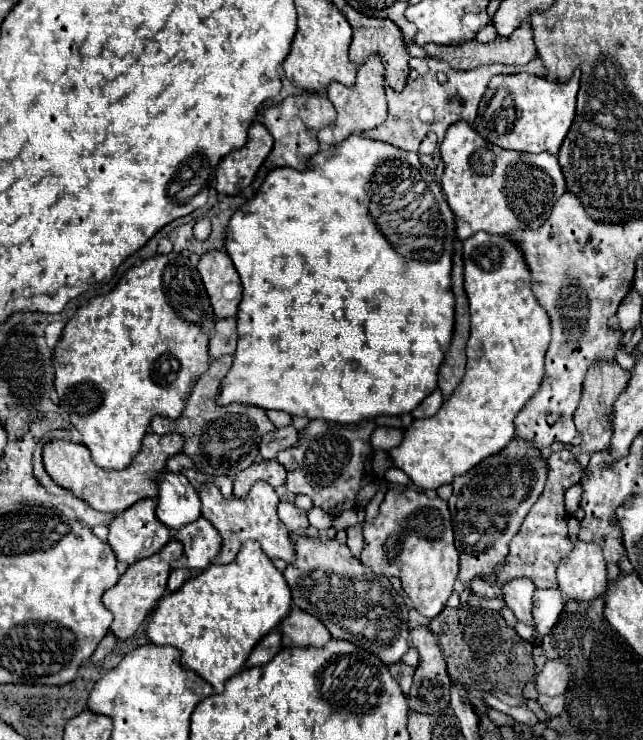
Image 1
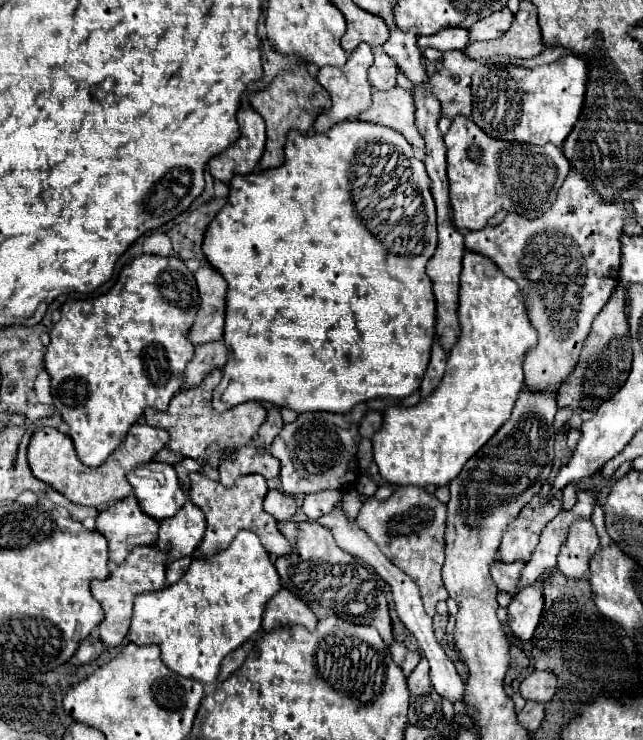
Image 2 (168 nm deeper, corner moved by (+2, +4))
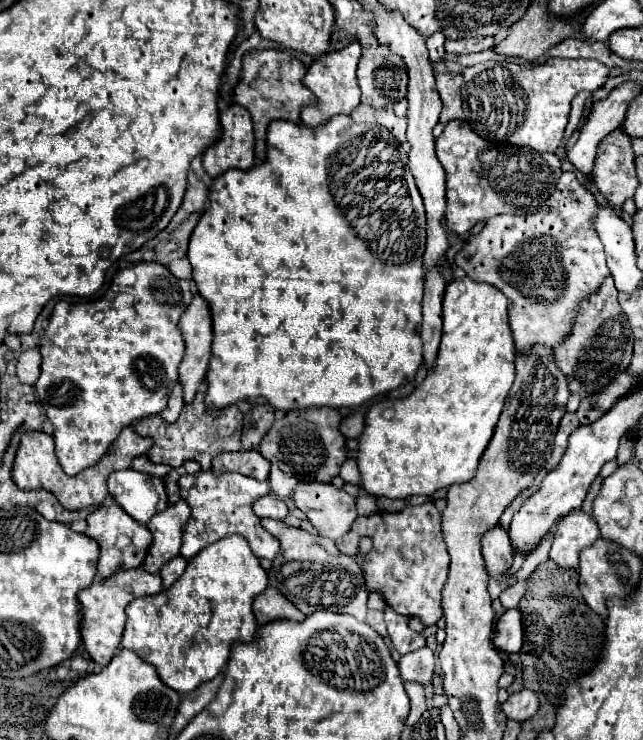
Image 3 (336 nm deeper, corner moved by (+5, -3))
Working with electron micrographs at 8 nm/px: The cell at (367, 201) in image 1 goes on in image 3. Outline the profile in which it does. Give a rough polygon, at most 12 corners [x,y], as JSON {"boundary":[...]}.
{"boundary":[[271,123],[189,241],[207,407],[413,381],[401,143]]}

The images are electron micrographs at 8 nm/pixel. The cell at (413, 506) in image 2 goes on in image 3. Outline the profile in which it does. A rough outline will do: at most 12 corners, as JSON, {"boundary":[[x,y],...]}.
{"boundary":[[433,501],[357,517],[361,565],[397,613],[435,627],[449,559]]}

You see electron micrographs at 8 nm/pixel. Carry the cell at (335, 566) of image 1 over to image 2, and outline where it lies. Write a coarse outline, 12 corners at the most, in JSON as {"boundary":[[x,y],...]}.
{"boundary":[[278,522],[282,588],[392,644],[382,578],[318,522]]}

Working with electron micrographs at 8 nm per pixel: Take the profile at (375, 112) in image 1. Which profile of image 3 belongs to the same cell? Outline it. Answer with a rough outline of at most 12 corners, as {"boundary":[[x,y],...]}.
{"boundary":[[359,43],[331,51],[307,69],[317,97],[303,125],[325,125],[361,103]]}

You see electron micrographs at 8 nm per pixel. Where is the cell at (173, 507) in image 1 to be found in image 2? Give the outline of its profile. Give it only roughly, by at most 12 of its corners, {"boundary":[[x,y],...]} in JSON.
{"boundary":[[170,464],[126,474],[142,510],[156,520],[188,500]]}

